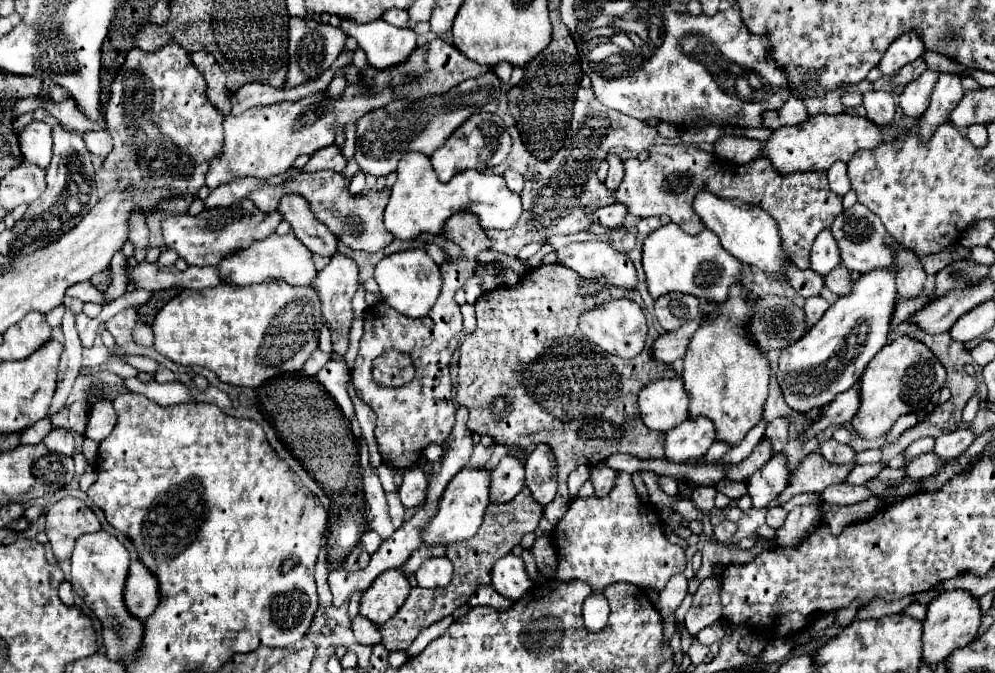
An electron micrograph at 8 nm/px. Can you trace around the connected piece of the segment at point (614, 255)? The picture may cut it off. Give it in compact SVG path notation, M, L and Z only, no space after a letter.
M586 240L586 242L574 242L556 252L558 264L568 266L578 272L580 278L586 280L596 280L598 284L614 284L622 288L636 288L636 270L626 254L616 252L608 242L602 240Z

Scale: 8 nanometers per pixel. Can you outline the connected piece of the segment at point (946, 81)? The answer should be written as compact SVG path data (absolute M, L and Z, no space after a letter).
M942 72L934 86L934 94L930 98L928 110L924 112L920 124L914 126L916 132L922 138L928 138L928 134L932 134L932 130L936 126L950 120L950 112L956 108L956 104L960 102L962 96L964 96L962 76L954 74L954 72Z

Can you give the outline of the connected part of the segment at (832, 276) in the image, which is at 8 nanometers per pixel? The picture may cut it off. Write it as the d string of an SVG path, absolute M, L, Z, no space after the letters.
M840 264L836 266L826 278L826 286L836 294L836 296L846 296L852 292L852 286L854 286L854 278L852 278L852 272Z

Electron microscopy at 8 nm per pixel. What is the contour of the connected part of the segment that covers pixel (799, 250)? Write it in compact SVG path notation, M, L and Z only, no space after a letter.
M654 146L646 162L626 160L624 172L624 180L616 190L616 200L622 202L630 214L640 218L666 214L688 234L698 234L704 230L704 222L692 208L700 190L708 190L720 198L736 198L760 206L776 218L782 246L800 270L810 268L810 250L818 232L832 226L836 216L844 210L842 196L832 192L828 186L826 171L780 174L768 158L756 158L748 164L734 166L724 162L718 154L704 152L696 146Z

